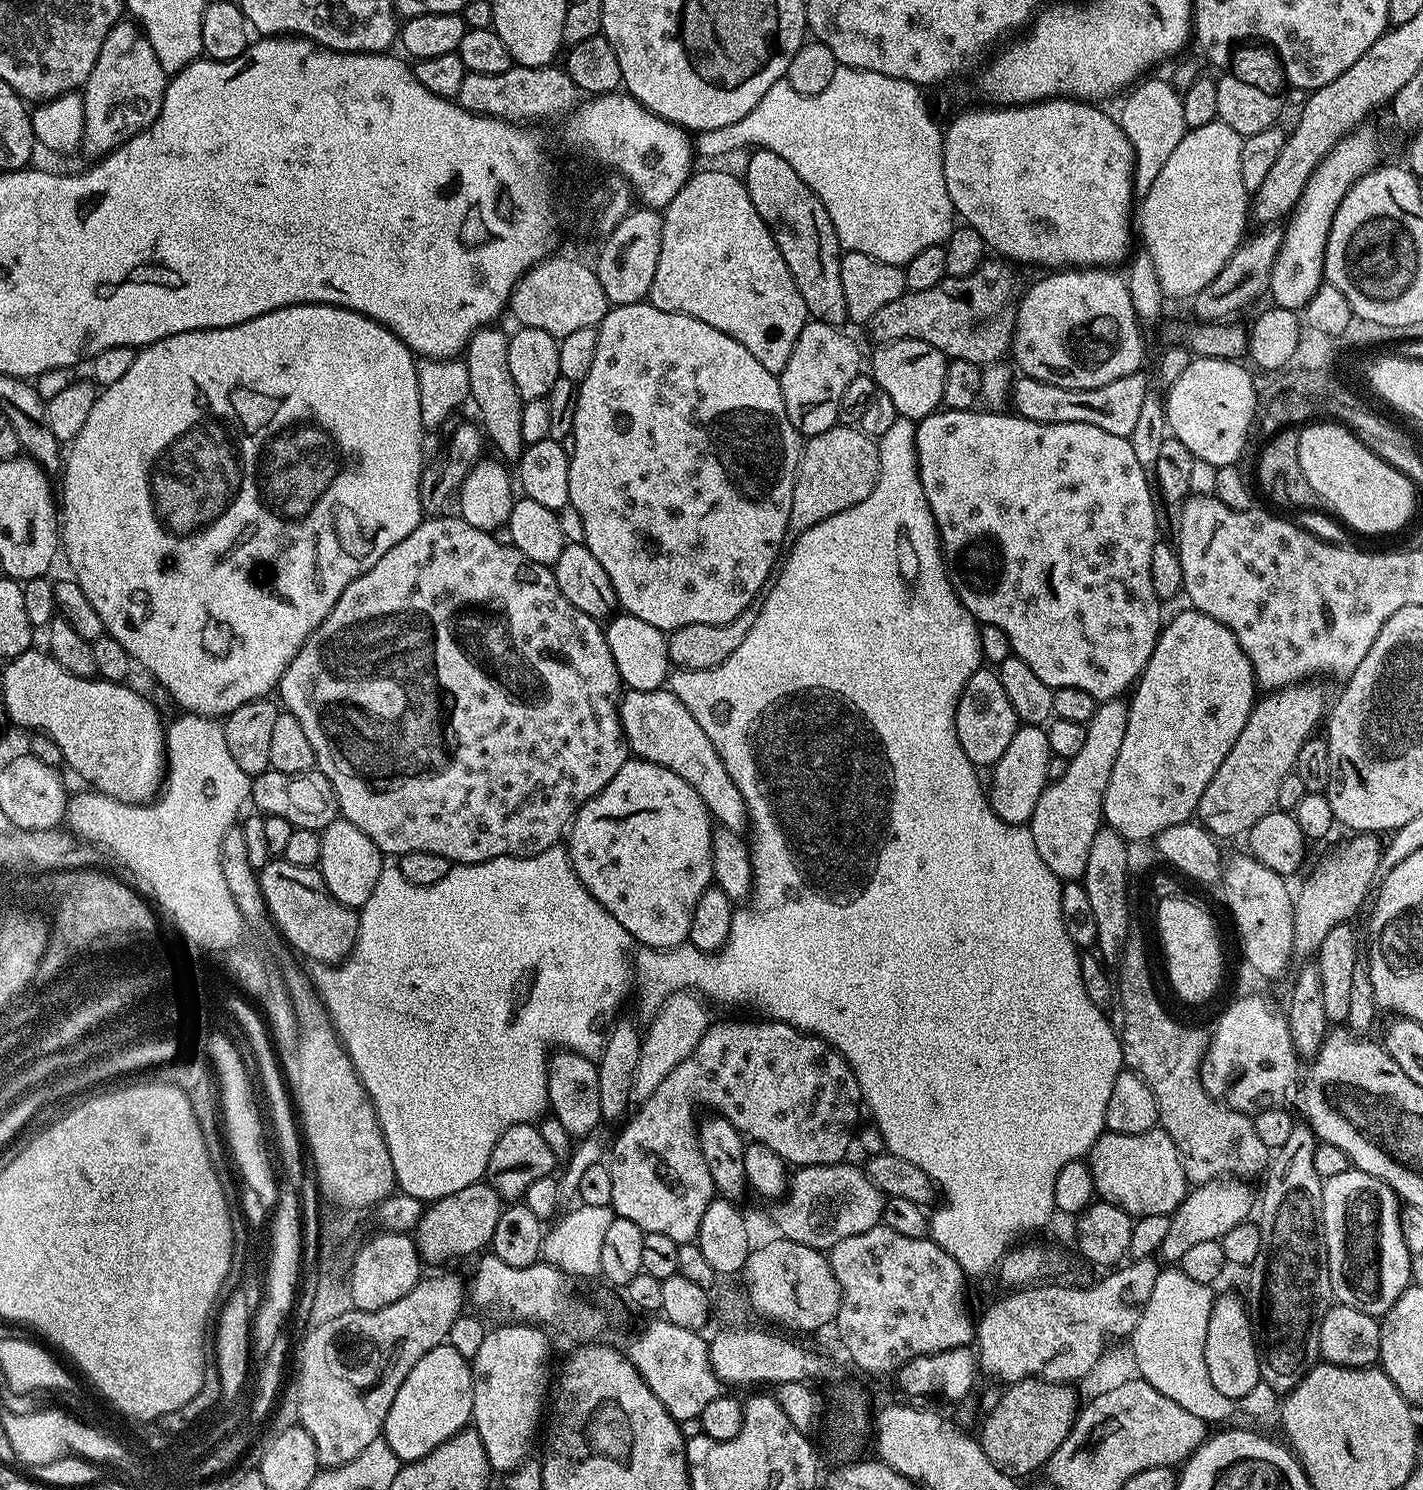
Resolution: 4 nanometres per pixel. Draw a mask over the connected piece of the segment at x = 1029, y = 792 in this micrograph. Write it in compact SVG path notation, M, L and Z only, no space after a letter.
M1021 723L1017 727L1014 738L1010 738L1010 746L1006 746L1002 758L998 758L998 762L991 769L990 799L994 814L999 820L1007 824L1023 825L1031 821L1034 806L1038 806L1038 798L1050 782L1046 766L1050 766L1052 756L1050 738L1041 725Z

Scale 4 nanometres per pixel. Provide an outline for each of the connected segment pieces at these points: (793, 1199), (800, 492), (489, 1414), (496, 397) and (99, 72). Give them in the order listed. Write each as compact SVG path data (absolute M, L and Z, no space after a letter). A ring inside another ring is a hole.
M849 1162L838 1164L806 1164L797 1167L791 1173L786 1191L783 1193L780 1205L772 1212L772 1220L781 1237L794 1242L802 1242L802 1246L831 1250L842 1238L854 1238L854 1234L866 1234L866 1230L877 1227L884 1218L883 1192L874 1186L863 1167L855 1168Z
M837 426L817 436L807 437L796 467L794 498L790 510L788 536L801 536L810 526L862 502L874 490L880 473L877 441L856 426Z
M504 1322L501 1328L492 1328L482 1338L482 1347L471 1360L472 1381L474 1382L474 1406L472 1407L471 1427L475 1428L482 1446L486 1446L486 1458L493 1473L507 1474L515 1472L528 1456L528 1447L536 1436L536 1427L540 1424L540 1411L545 1411L544 1395L548 1392L548 1379L553 1379L552 1344L543 1327L527 1322Z
M500 326L479 328L470 338L462 361L469 370L470 400L471 403L476 403L476 408L480 411L479 423L482 425L487 443L491 447L493 444L505 461L516 462L519 461L526 447L522 438L524 401L520 399L518 386L514 386L514 378L510 375L509 333L496 327Z
M132 22L115 24L106 34L106 42L102 42L102 50L98 54L98 62L94 62L94 70L90 70L90 78L82 89L84 98L84 143L82 152L92 156L88 158L103 158L109 152L119 148L131 136L137 136L144 128L149 128L158 118L158 110L164 101L166 74L162 66L158 66L158 57L154 55L154 46Z

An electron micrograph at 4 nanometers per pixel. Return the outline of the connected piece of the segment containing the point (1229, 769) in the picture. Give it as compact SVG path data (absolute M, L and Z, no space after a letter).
M1320 682L1289 684L1286 688L1269 691L1257 699L1256 704L1252 707L1250 718L1246 718L1246 726L1242 726L1242 734L1238 734L1238 742L1230 746L1230 754L1226 754L1222 766L1218 766L1214 778L1210 778L1210 786L1202 790L1202 798L1196 807L1199 823L1213 836L1217 838L1243 837L1248 829L1254 826L1254 822L1258 822L1258 818L1262 818L1267 812L1276 808L1282 778L1286 778L1286 774L1290 774L1295 769L1296 761L1304 752L1305 742L1319 729L1316 728L1319 724L1321 727L1326 716L1326 709L1330 704L1330 700L1324 697L1323 686L1316 683Z

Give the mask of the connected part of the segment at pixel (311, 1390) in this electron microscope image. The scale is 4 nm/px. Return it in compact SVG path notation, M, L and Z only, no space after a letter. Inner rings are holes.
M425 1275L398 1302L382 1306L382 1310L358 1312L347 1310L333 1320L324 1320L304 1340L300 1348L300 1373L294 1377L298 1390L299 1427L314 1438L321 1469L337 1469L358 1457L366 1446L382 1436L386 1414L394 1403L398 1386L414 1370L414 1362L422 1354L430 1354L439 1344L447 1341L454 1318L462 1315L466 1308L466 1284L456 1276Z

